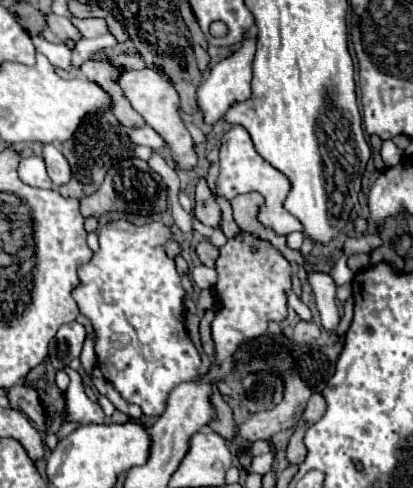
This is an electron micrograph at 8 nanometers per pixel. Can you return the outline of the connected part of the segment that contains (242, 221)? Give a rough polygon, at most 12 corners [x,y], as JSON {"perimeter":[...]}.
{"perimeter":[[239,194],[233,218],[247,234],[271,242],[289,262],[305,264],[299,252],[285,246],[285,236],[263,228],[255,214],[263,198]]}

